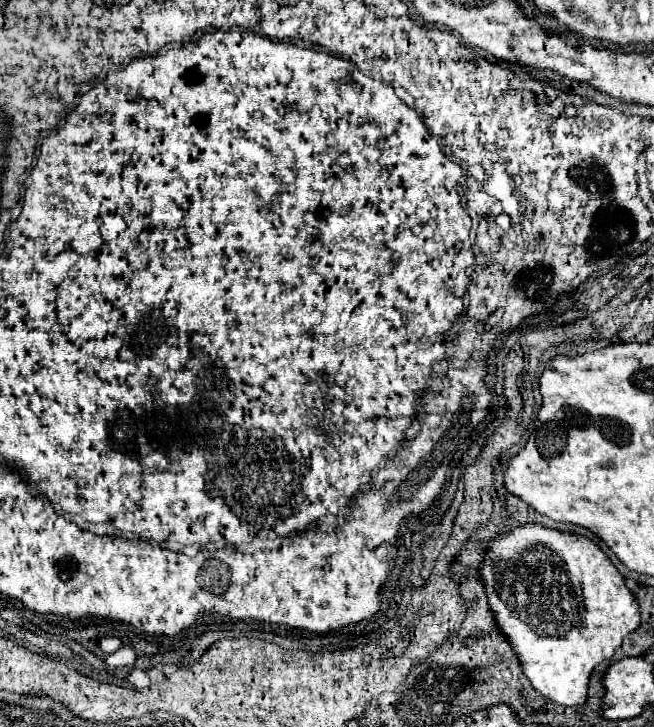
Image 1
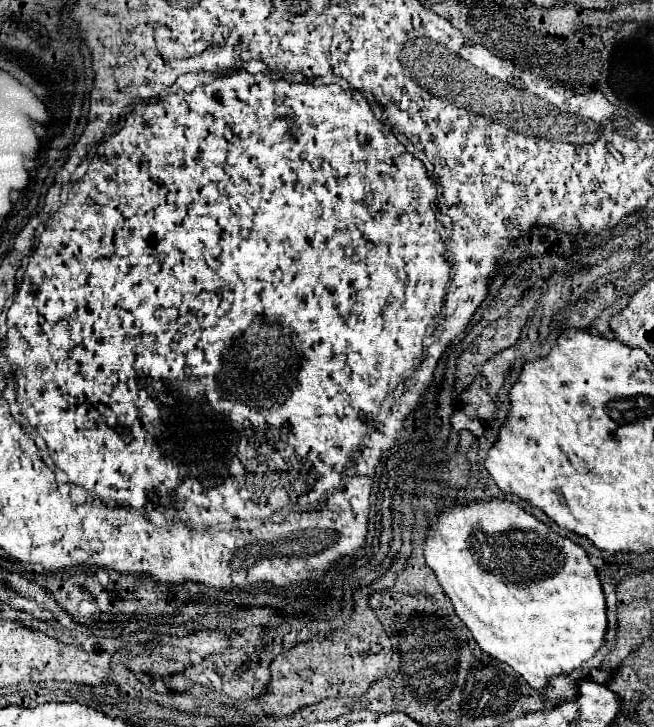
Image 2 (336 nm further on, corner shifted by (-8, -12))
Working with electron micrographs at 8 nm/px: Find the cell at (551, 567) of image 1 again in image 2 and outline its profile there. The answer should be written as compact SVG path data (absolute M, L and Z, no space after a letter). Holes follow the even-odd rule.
M507 500L471 502L469 506L447 502L447 506L449 510L431 524L425 540L425 560L481 650L495 660L507 662L539 692L547 690L551 678L569 676L571 670L595 658L605 644L607 604L587 552L569 538L555 534L519 504Z

